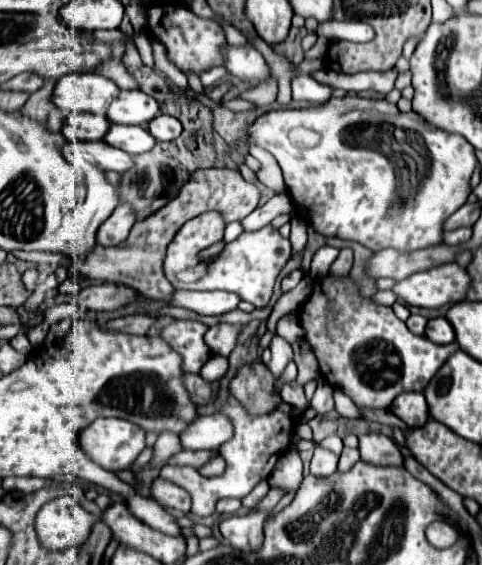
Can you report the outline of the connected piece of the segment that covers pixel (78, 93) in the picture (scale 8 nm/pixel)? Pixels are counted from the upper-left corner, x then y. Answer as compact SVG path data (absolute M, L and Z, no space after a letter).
M89 72L89 74L67 74L67 76L61 76L55 82L51 102L59 110L63 110L65 114L71 114L71 112L89 112L89 114L103 114L105 116L105 110L107 110L109 102L117 94L119 94L119 88L115 86L115 82L111 82L109 78L105 78L101 74L95 74L95 72Z

